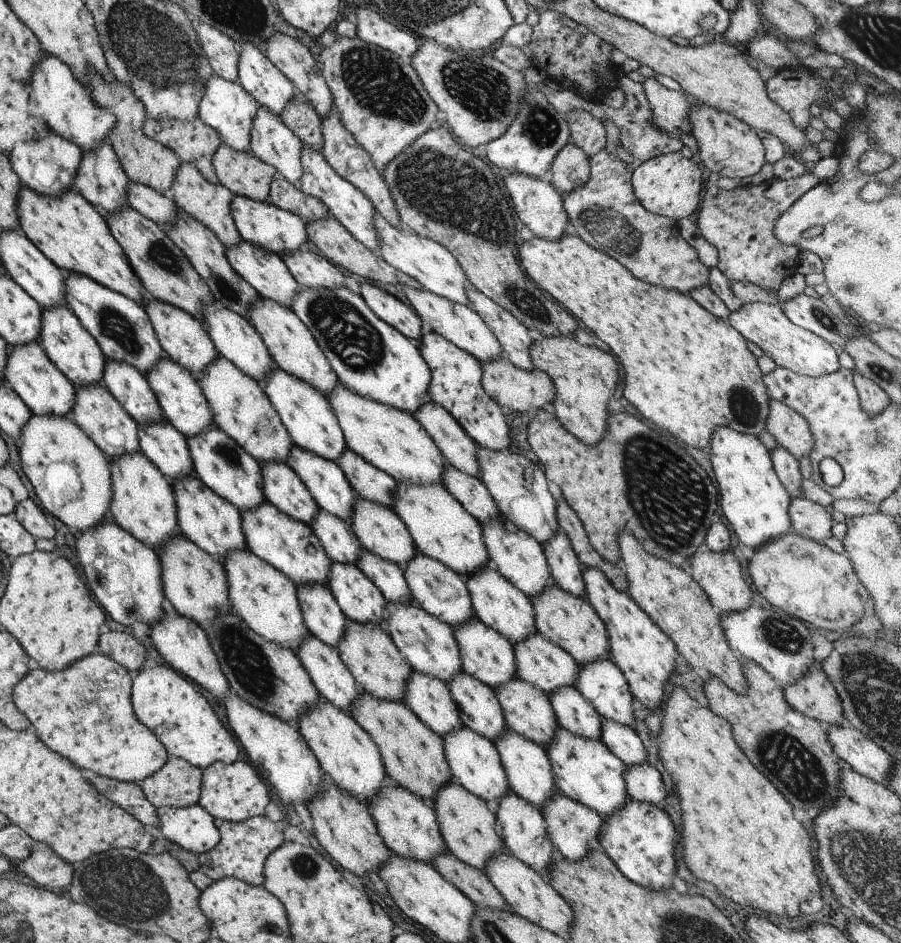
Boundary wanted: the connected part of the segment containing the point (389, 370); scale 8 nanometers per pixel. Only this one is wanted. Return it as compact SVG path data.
M347 288L299 289L290 310L303 322L341 386L363 398L413 414L428 399L431 374L415 342L379 320L360 296Z

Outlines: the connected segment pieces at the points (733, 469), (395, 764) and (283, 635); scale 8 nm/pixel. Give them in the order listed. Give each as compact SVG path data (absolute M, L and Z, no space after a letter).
M719 426L711 432L705 456L711 458L711 468L719 488L721 514L743 545L753 552L765 542L789 534L792 529L787 508L791 498L779 483L770 455L758 438Z
M359 690L350 702L350 716L371 737L379 751L385 776L430 804L436 790L452 782L445 760L442 738L422 723L403 701L375 698Z
M248 549L230 550L220 562L225 573L231 610L267 641L295 651L309 633L301 618L295 584Z

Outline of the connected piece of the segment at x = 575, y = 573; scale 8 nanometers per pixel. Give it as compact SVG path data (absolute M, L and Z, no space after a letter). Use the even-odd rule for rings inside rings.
M563 531L553 534L542 546L552 581L575 598L585 597L581 566Z

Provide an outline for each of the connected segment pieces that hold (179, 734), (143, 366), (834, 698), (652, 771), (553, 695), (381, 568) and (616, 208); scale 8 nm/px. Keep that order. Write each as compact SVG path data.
M156 665L139 669L132 674L131 682L130 701L134 715L157 737L169 756L186 760L201 769L215 761L229 764L237 758L239 748L235 740L219 721L204 692L183 674L170 667Z
M68 272L64 278L65 306L95 340L106 359L125 362L142 375L147 374L153 366L157 366L157 362L165 355L142 306L105 286L99 286L83 274Z
M819 663L807 669L795 682L785 685L782 695L790 707L829 726L849 727L841 701Z
M648 761L625 765L623 782L628 798L639 802L663 806L663 798L669 793L669 789L661 781L659 772Z
M574 686L555 687L548 692L548 701L560 727L582 737L600 738L600 716Z
M362 549L356 567L380 590L385 601L413 602L401 566Z
M604 149L588 158L589 180L584 186L562 194L563 208L570 230L589 247L612 256L634 278L688 295L693 288L707 285L709 270L697 258L695 250L681 238L677 223L644 210L633 196L632 172Z

